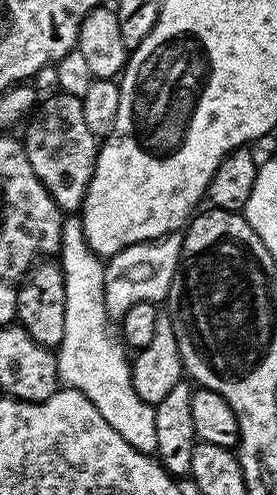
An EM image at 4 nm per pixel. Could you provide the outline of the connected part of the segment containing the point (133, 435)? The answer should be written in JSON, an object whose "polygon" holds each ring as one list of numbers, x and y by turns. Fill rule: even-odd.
{"polygon":[[64,218,63,246,59,248,58,258,61,260,63,269,65,305,67,306,67,335,61,337,61,345,57,349,60,380,70,390,80,391,85,397,89,397,89,401,97,409,97,413,101,413,101,417,105,417,105,421,109,421,109,425,113,425,113,429,117,429,117,433,121,433,121,437,125,437,125,441,129,441,129,445,133,445,133,449,154,453,157,449,155,408,152,404,141,401,141,397,137,397,137,393,133,389,131,365,128,356,123,356,124,344,116,336,115,340,113,336,107,335,109,316,105,309,105,293,103,292,105,263,100,256,93,253,93,249,89,249,83,232,82,218]]}

